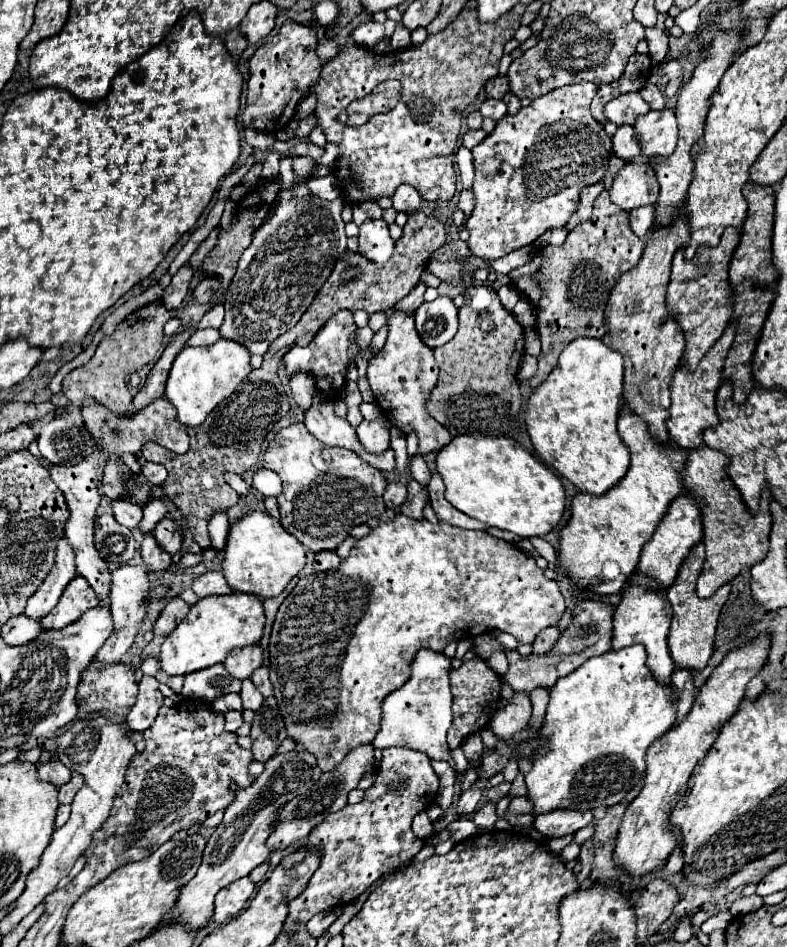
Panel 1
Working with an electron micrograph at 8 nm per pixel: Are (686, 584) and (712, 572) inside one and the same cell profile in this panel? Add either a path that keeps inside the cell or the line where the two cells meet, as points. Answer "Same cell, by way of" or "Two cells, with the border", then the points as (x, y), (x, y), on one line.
Two cells, with the border (703, 541), (706, 549), (706, 559), (697, 581), (698, 596), (700, 598), (709, 598), (724, 584), (732, 583)

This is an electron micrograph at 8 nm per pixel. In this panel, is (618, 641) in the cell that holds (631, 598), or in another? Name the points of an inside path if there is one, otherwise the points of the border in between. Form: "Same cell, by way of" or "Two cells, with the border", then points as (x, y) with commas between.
Same cell, by way of (642, 620), (620, 638)

